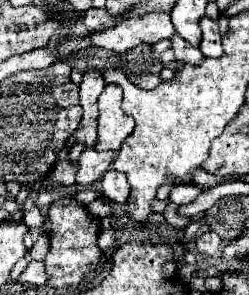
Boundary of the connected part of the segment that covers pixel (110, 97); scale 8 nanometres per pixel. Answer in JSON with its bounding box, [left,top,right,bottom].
[96,84,134,150]

